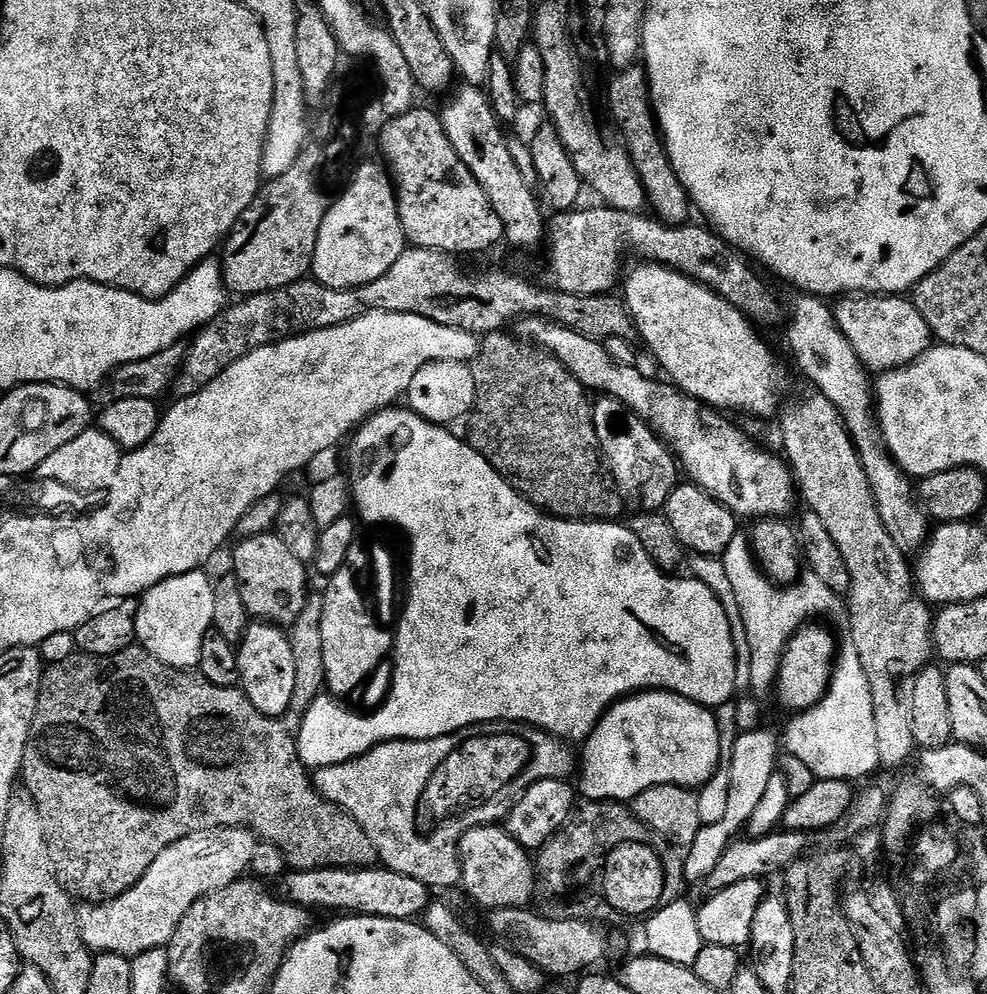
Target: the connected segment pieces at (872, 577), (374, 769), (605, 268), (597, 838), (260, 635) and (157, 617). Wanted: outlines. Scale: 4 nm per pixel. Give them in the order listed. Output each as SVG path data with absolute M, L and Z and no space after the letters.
M819 394L804 396L793 404L785 403L779 413L780 440L784 443L783 455L791 469L798 487L799 495L804 495L807 511L818 514L830 530L830 538L838 550L842 550L842 562L850 574L850 586L846 593L846 612L848 608L848 632L850 643L858 650L858 658L862 658L862 670L866 670L866 678L870 682L870 698L874 698L874 727L878 733L878 758L886 769L900 768L917 751L914 730L910 730L910 714L908 705L902 699L902 692L896 689L896 680L911 678L916 673L929 667L933 659L932 621L933 609L927 600L920 595L915 583L914 572L910 567L909 557L898 546L882 526L882 518L878 514L878 506L874 498L874 490L866 478L866 470L860 461L860 451L852 440L840 411L830 402L830 398Z
M532 730L529 733L527 733L526 739L532 746L532 760L524 767L524 772L518 774L518 778L514 782L510 782L510 786L498 790L498 794L494 798L468 808L450 820L443 820L441 824L431 829L430 834L422 834L418 827L416 811L420 795L424 792L426 782L430 782L432 772L438 770L438 766L442 766L442 762L446 762L446 758L450 758L450 754L454 754L454 750L460 745L461 737L459 735L426 738L425 740L391 740L385 744L379 744L366 754L345 764L315 769L314 787L331 804L336 804L339 808L349 812L358 822L358 826L362 826L362 830L366 830L370 842L374 842L374 850L383 867L394 870L398 874L406 874L409 878L418 878L418 882L425 884L429 890L452 888L455 884L457 887L462 881L460 843L464 833L480 828L483 824L499 825L501 822L507 821L510 810L516 804L516 799L522 794L526 794L526 790L530 790L530 786L543 780L568 780L571 777L571 772L573 775L577 771L577 757L572 757L572 752L568 749L571 747L565 741L556 739L549 732Z
M599 207L556 212L547 225L548 272L552 275L550 284L559 292L571 296L611 293L615 289L612 287L621 283L625 271L624 255L633 252L640 256L636 258L641 261L662 264L665 268L673 268L689 276L691 280L697 280L699 284L705 284L755 325L765 324L772 328L775 324L785 323L785 305L784 308L780 305L779 298L768 289L767 282L755 272L757 269L711 227L699 228L695 222L669 226L648 214Z
M593 800L581 803L568 823L539 849L535 857L538 884L548 903L547 911L566 920L589 922L595 921L595 916L602 915L604 911L608 912L610 907L598 887L598 881L604 871L605 857L622 843L644 843L660 856L665 870L664 904L672 904L685 895L685 853L674 850L666 838L650 830L650 826L646 826L632 813L631 807L610 800Z
M267 622L249 623L236 654L240 667L239 687L254 702L254 710L264 716L283 717L294 698L294 650L289 633L283 627Z
M201 570L198 572L187 572L186 574L178 574L174 578L166 578L162 582L158 582L158 586L154 586L150 591L143 593L139 597L138 603L140 609L136 615L136 640L138 641L139 647L145 648L154 658L158 658L166 666L171 668L178 668L181 670L196 670L199 669L200 659L202 658L202 642L207 638L213 631L212 623L214 622L214 590L216 585L213 577L207 576L207 571Z

